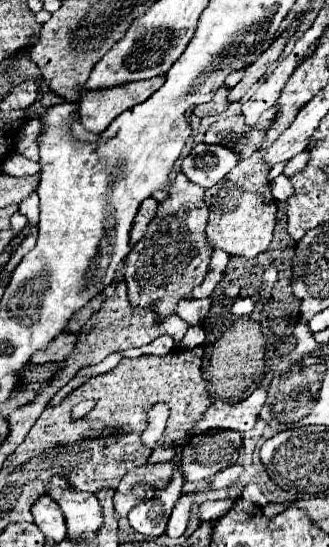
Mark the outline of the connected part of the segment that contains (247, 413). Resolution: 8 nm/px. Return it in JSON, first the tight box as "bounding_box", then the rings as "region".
{"bounding_box":[186,385,268,441],"region":[[[268,385],[258,387],[248,399],[244,399],[238,405],[228,405],[222,401],[214,401],[206,411],[204,417],[196,423],[196,429],[192,429],[192,433],[188,433],[186,441],[190,441],[190,437],[200,435],[200,433],[208,433],[214,429],[232,429],[232,431],[250,431],[254,427],[254,423],[258,421],[258,413],[264,405],[268,393]]]}

